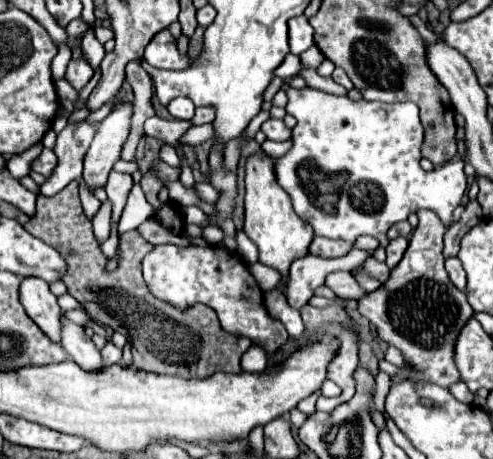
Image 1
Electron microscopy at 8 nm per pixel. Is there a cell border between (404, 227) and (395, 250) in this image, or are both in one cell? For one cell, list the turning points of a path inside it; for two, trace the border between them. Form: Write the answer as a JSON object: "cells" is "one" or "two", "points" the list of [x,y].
{"cells":"two","points":[[389,241],[395,240],[399,237],[408,238]]}

